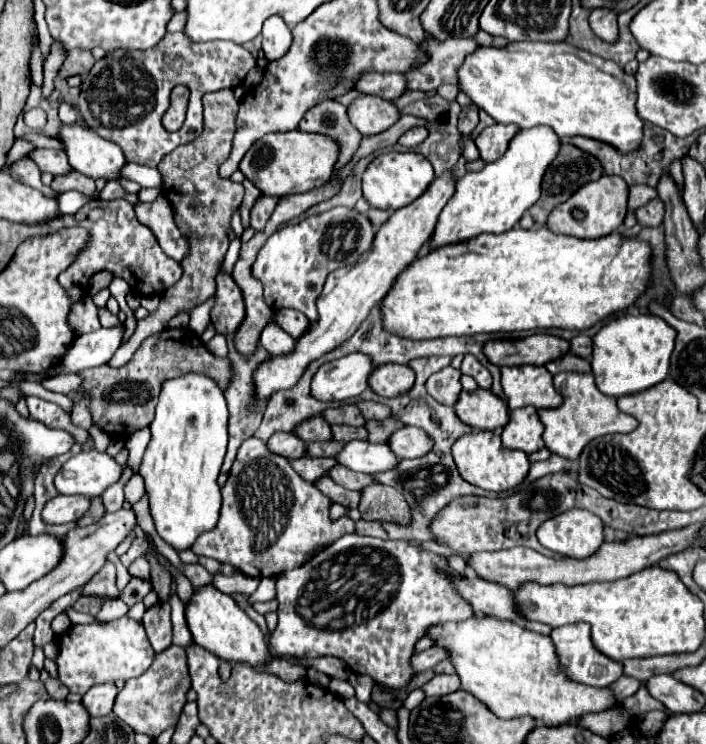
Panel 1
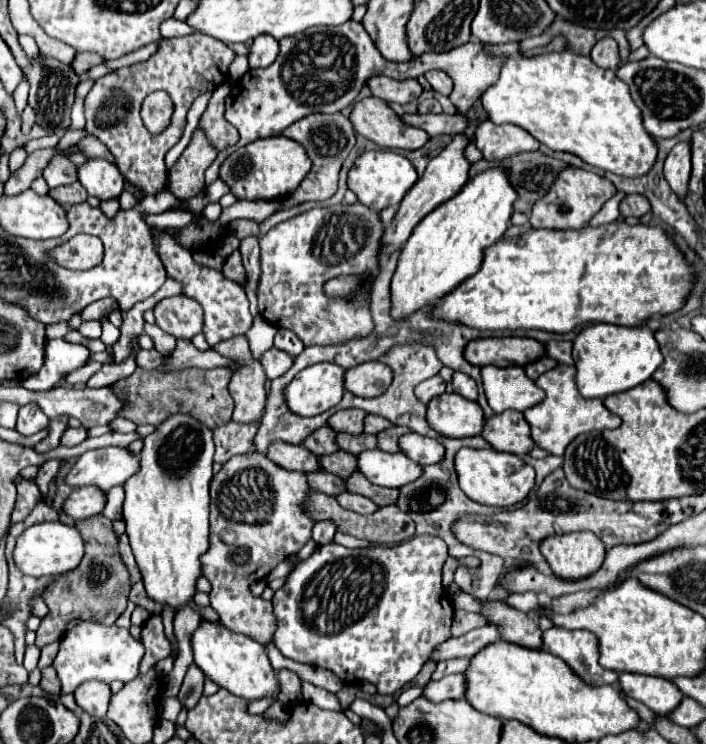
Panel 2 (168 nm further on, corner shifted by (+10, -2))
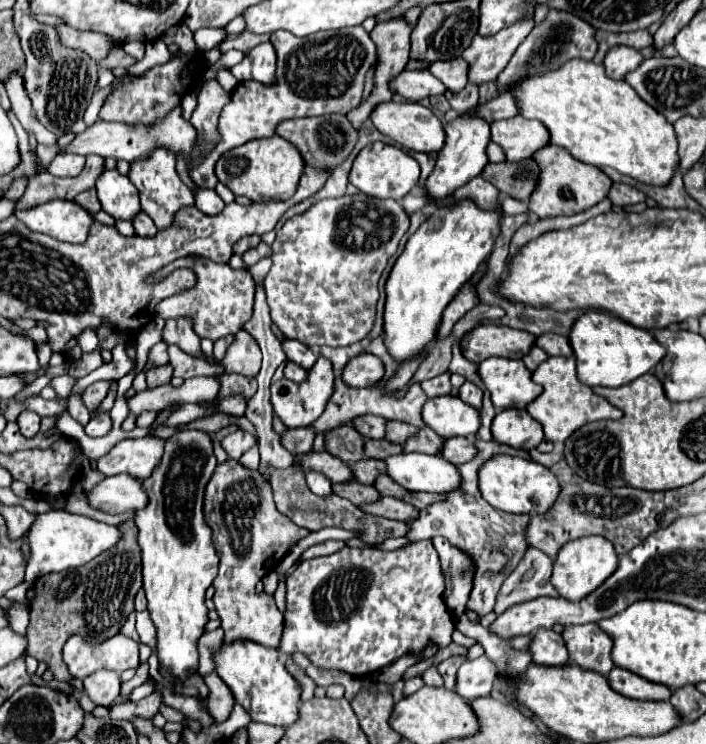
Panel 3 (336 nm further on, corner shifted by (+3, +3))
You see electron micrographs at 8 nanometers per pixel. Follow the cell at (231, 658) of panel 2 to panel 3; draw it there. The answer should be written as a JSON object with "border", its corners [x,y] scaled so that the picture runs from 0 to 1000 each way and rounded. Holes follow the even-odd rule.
{"border":[[[356,860],[316,866],[305,882],[305,903],[324,922],[333,944],[350,954],[358,970],[409,978],[424,968],[426,922],[395,890],[395,876],[390,871],[375,871]]]}

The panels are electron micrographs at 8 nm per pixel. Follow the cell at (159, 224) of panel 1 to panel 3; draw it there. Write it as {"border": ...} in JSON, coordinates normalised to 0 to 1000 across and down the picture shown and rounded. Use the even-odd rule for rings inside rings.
{"border":[[[285,344],[251,347],[245,355],[239,355],[242,366],[251,360],[259,360],[259,358],[271,360],[279,368],[276,387],[231,403],[231,409],[222,411],[222,422],[231,430],[268,427],[273,433],[276,449],[282,454],[296,454],[302,460],[316,452],[336,449],[344,441],[344,435],[358,425],[361,382],[358,382],[356,368],[347,363],[330,363],[324,355],[307,355],[307,352],[290,349]]]}

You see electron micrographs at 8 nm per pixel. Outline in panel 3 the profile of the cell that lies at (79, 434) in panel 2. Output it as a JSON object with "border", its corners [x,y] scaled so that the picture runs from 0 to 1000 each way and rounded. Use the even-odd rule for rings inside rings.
{"border":[[[152,554],[140,556],[137,562],[132,562],[123,573],[120,573],[120,581],[126,586],[152,586],[157,578],[157,559]]]}

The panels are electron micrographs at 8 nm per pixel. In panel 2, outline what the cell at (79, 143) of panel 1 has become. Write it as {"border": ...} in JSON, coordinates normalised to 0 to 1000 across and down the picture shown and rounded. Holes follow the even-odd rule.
{"border":[[[125,211],[125,216],[110,224],[110,243],[125,262],[142,265],[144,270],[167,265],[176,257],[173,233],[167,233],[167,224],[139,211]]]}

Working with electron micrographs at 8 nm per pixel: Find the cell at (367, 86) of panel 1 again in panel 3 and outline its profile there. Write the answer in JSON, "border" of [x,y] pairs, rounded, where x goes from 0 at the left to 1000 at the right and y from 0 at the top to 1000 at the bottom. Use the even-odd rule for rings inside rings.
{"border":[[[605,91],[585,94],[585,97],[579,97],[579,94],[568,97],[554,110],[554,118],[582,137],[593,137],[596,132],[608,132],[608,129],[633,124],[633,118],[625,113],[625,108],[619,108]]]}

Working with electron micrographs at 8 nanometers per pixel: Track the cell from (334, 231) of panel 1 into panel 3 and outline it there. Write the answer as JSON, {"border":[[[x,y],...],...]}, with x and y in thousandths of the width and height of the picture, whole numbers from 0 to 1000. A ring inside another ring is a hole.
{"border":[[[514,258],[472,269],[452,269],[435,285],[415,290],[401,301],[387,325],[387,358],[373,374],[378,406],[387,433],[409,454],[441,468],[449,465],[494,465],[523,449],[531,430],[531,409],[537,403],[534,379],[548,349],[562,339],[565,323],[579,306],[579,288],[562,269],[537,269]]]}

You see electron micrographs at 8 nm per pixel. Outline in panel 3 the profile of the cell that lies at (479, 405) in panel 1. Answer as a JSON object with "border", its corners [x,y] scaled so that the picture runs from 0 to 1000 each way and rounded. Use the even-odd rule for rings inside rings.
{"border":[[[622,532],[608,535],[599,546],[599,567],[619,581],[625,589],[642,589],[642,586],[673,586],[681,567],[678,554],[667,548],[664,543],[653,540],[650,532]]]}

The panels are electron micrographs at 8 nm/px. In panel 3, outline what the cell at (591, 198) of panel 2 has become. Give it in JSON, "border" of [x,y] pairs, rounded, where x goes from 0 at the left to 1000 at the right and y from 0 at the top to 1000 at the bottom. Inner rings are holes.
{"border":[[[775,194],[772,199],[763,199],[752,212],[761,215],[761,223],[766,226],[766,237],[749,269],[749,285],[761,288],[763,293],[783,293],[795,288],[809,290],[826,285],[848,274],[865,253],[865,242],[857,231],[851,231],[846,223],[834,223],[814,215],[806,204],[789,199],[786,194]]]}

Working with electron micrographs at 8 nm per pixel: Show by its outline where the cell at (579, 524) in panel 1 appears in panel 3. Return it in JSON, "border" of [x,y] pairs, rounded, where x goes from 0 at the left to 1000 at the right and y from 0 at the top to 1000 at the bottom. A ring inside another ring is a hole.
{"border":[[[829,720],[823,726],[812,726],[795,737],[792,747],[786,750],[780,785],[786,788],[786,793],[792,796],[795,804],[817,809],[817,806],[826,806],[829,801],[834,801],[846,788],[851,788],[871,769],[874,758],[877,758],[877,750],[863,726],[857,726],[854,720]]]}

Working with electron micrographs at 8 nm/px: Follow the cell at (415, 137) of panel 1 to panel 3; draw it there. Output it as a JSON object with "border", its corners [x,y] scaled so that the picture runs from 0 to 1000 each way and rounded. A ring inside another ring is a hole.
{"border":[[[548,137],[548,140],[537,140],[528,153],[525,161],[531,167],[531,172],[551,183],[554,188],[559,188],[562,194],[579,199],[579,202],[591,202],[591,204],[622,204],[630,194],[630,175],[627,167],[622,164],[622,159],[602,142],[596,142],[593,137]]]}

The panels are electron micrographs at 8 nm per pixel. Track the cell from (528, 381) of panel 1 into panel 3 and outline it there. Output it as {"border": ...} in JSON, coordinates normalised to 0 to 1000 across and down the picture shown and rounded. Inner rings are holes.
{"border":[[[698,478],[676,489],[676,500],[695,527],[695,540],[704,551],[744,548],[769,524],[752,511],[752,500],[738,484]]]}

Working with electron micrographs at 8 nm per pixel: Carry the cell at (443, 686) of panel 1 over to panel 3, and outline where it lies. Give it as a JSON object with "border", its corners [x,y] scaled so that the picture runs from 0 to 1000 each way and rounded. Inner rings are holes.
{"border":[[[681,882],[676,887],[664,887],[647,903],[644,930],[650,935],[656,935],[659,941],[693,935],[698,927],[701,911],[704,911],[704,898],[690,882]]]}

